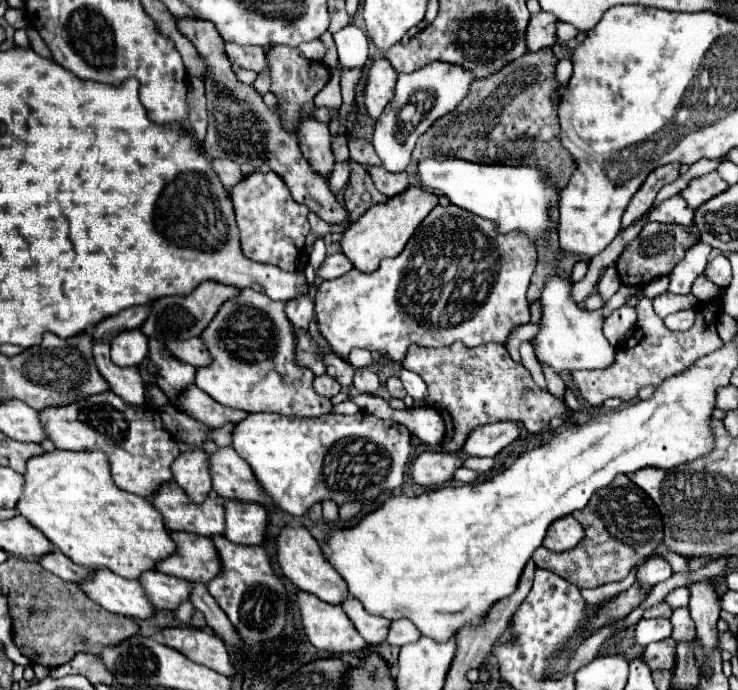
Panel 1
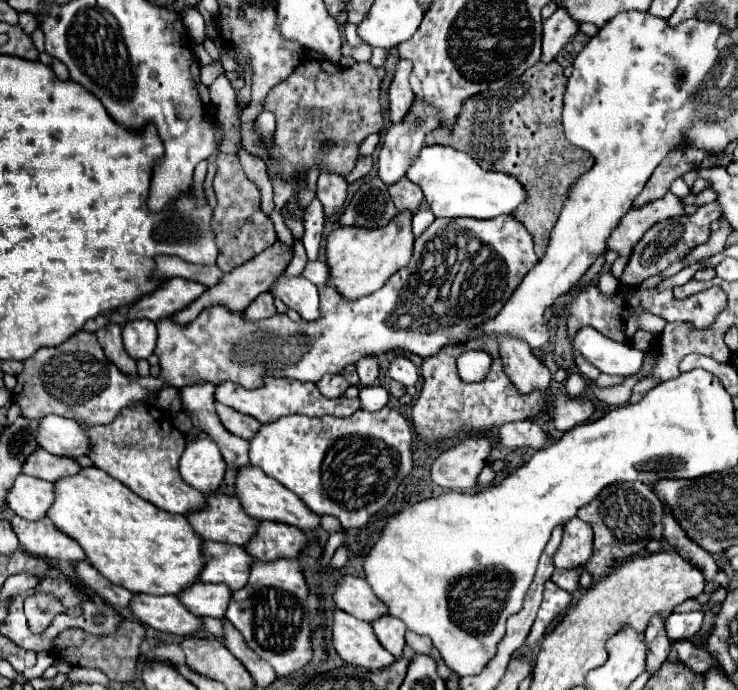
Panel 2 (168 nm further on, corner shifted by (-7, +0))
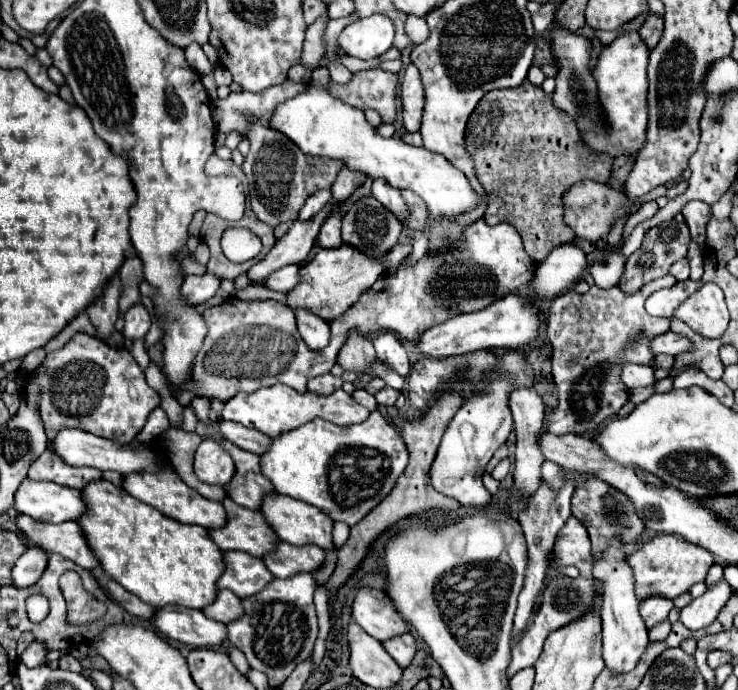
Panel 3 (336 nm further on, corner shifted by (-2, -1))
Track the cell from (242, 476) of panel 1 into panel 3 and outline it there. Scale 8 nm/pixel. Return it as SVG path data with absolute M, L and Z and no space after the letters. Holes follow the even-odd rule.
M269 491L263 497L261 503L261 513L265 515L265 521L269 523L269 527L277 533L277 537L281 541L293 543L293 545L303 545L303 543L315 543L321 549L331 549L333 541L331 541L331 529L333 529L333 521L319 509L315 509L313 505L307 505L305 501L281 495L277 491Z

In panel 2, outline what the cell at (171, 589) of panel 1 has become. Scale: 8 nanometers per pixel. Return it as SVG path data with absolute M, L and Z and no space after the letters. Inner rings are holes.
M198 582L192 588L184 590L178 596L188 610L196 616L212 616L212 618L224 618L224 612L230 604L232 590L226 584L204 584Z

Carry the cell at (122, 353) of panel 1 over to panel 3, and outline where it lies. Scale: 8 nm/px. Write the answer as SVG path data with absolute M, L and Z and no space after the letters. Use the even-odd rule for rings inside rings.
M133 305L127 313L125 313L125 327L123 327L123 335L131 341L135 339L143 339L145 333L151 327L151 317L147 313L147 309L143 305Z

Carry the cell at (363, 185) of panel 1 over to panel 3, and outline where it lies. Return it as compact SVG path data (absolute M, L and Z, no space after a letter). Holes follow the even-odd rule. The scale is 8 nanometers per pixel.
M375 197L359 199L345 215L341 237L343 243L359 247L367 255L383 255L399 241L403 225Z

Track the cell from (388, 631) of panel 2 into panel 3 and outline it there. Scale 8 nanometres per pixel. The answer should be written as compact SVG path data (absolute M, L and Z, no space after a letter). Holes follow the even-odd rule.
M407 631L403 635L397 635L395 639L387 639L387 643L383 643L383 647L387 649L387 653L401 665L401 667L407 667L417 651L415 647L415 639L413 635Z

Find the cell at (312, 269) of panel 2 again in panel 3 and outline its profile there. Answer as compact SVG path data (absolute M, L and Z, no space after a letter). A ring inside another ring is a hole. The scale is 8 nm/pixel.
M287 265L287 267L283 267L283 269L279 269L279 271L275 271L267 281L265 281L265 285L269 287L269 289L273 289L273 291L291 291L297 283L299 283L299 265Z

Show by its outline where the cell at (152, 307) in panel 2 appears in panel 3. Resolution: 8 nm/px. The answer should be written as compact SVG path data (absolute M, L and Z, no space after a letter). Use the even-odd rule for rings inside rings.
M205 273L199 277L187 275L181 285L181 299L189 305L201 305L215 295L215 291L219 289L219 283L221 281L211 273Z

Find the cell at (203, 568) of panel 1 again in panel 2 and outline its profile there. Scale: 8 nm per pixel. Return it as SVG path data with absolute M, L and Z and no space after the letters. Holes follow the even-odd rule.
M204 542L204 554L208 558L200 580L210 584L228 584L232 590L240 590L248 582L254 558L242 548L222 542Z

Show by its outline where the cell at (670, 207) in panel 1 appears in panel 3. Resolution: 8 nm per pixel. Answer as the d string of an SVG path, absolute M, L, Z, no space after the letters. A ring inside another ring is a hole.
M579 181L571 187L571 191L565 193L565 223L575 231L575 235L579 239L587 239L587 241L599 241L605 235L609 235L611 227L625 217L633 215L633 201L621 193L615 191L603 183L597 181Z

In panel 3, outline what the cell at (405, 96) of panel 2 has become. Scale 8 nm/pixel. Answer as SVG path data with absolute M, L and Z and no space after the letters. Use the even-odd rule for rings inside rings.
M411 63L405 69L401 81L401 103L403 103L403 125L407 131L419 131L423 111L423 85L417 67Z

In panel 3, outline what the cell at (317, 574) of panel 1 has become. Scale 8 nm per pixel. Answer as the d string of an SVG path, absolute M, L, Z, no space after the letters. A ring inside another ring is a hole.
M361 587L355 593L351 615L355 623L359 623L371 637L379 641L401 635L409 629L395 611L391 599L383 591L373 587Z

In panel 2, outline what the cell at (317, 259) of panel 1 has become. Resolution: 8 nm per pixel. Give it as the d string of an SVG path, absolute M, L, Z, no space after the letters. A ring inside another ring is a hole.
M314 198L310 202L310 206L304 210L304 236L302 236L302 244L306 248L308 260L316 260L318 258L318 248L320 248L320 240L322 240L322 230L324 230L324 210L318 198Z

